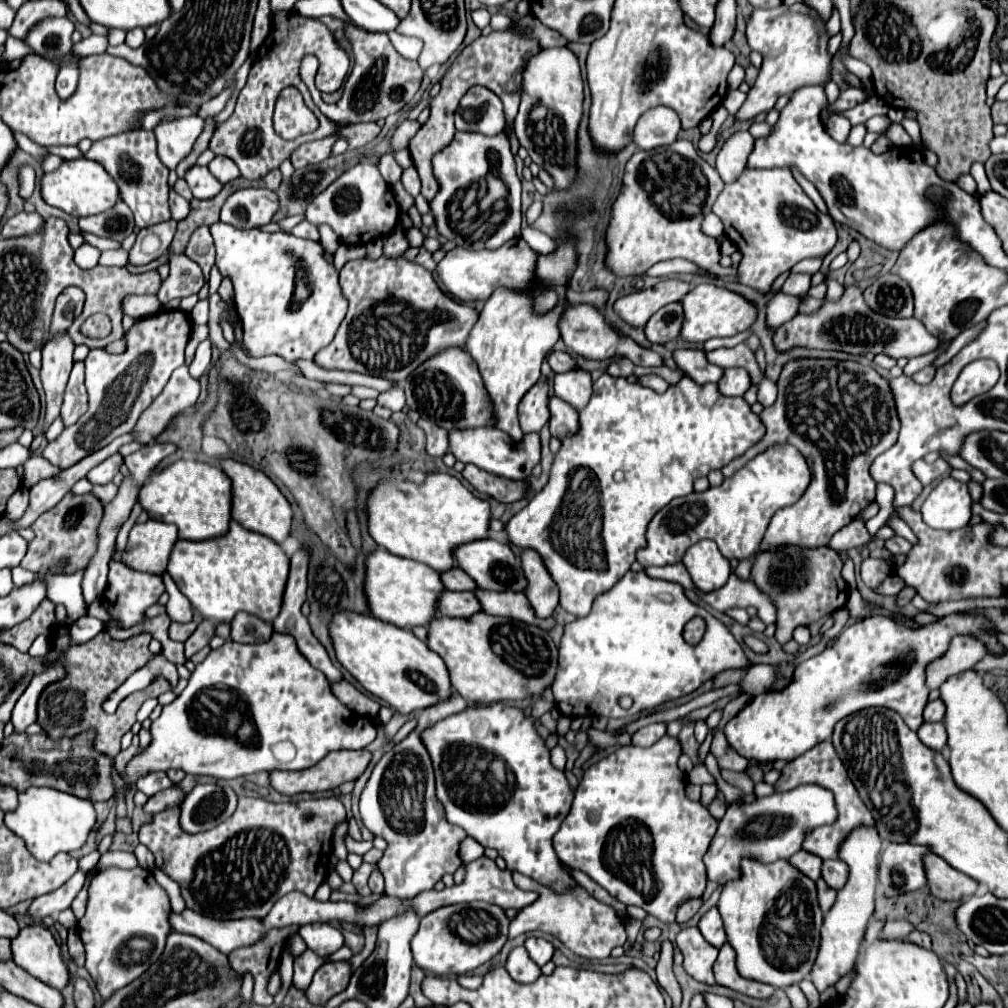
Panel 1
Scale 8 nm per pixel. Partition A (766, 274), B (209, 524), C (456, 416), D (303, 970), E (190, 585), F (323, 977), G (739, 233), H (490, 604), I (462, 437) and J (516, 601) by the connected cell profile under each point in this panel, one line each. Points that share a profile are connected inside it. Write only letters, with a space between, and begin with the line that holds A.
A G
B
C
D
E
F
H J
I

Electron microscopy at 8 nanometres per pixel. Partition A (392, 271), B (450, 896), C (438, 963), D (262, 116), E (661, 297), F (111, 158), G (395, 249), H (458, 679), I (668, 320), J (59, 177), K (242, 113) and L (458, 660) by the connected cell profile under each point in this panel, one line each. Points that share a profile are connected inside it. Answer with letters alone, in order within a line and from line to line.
A
B
C
D K
E
F
G
H L
I
J

